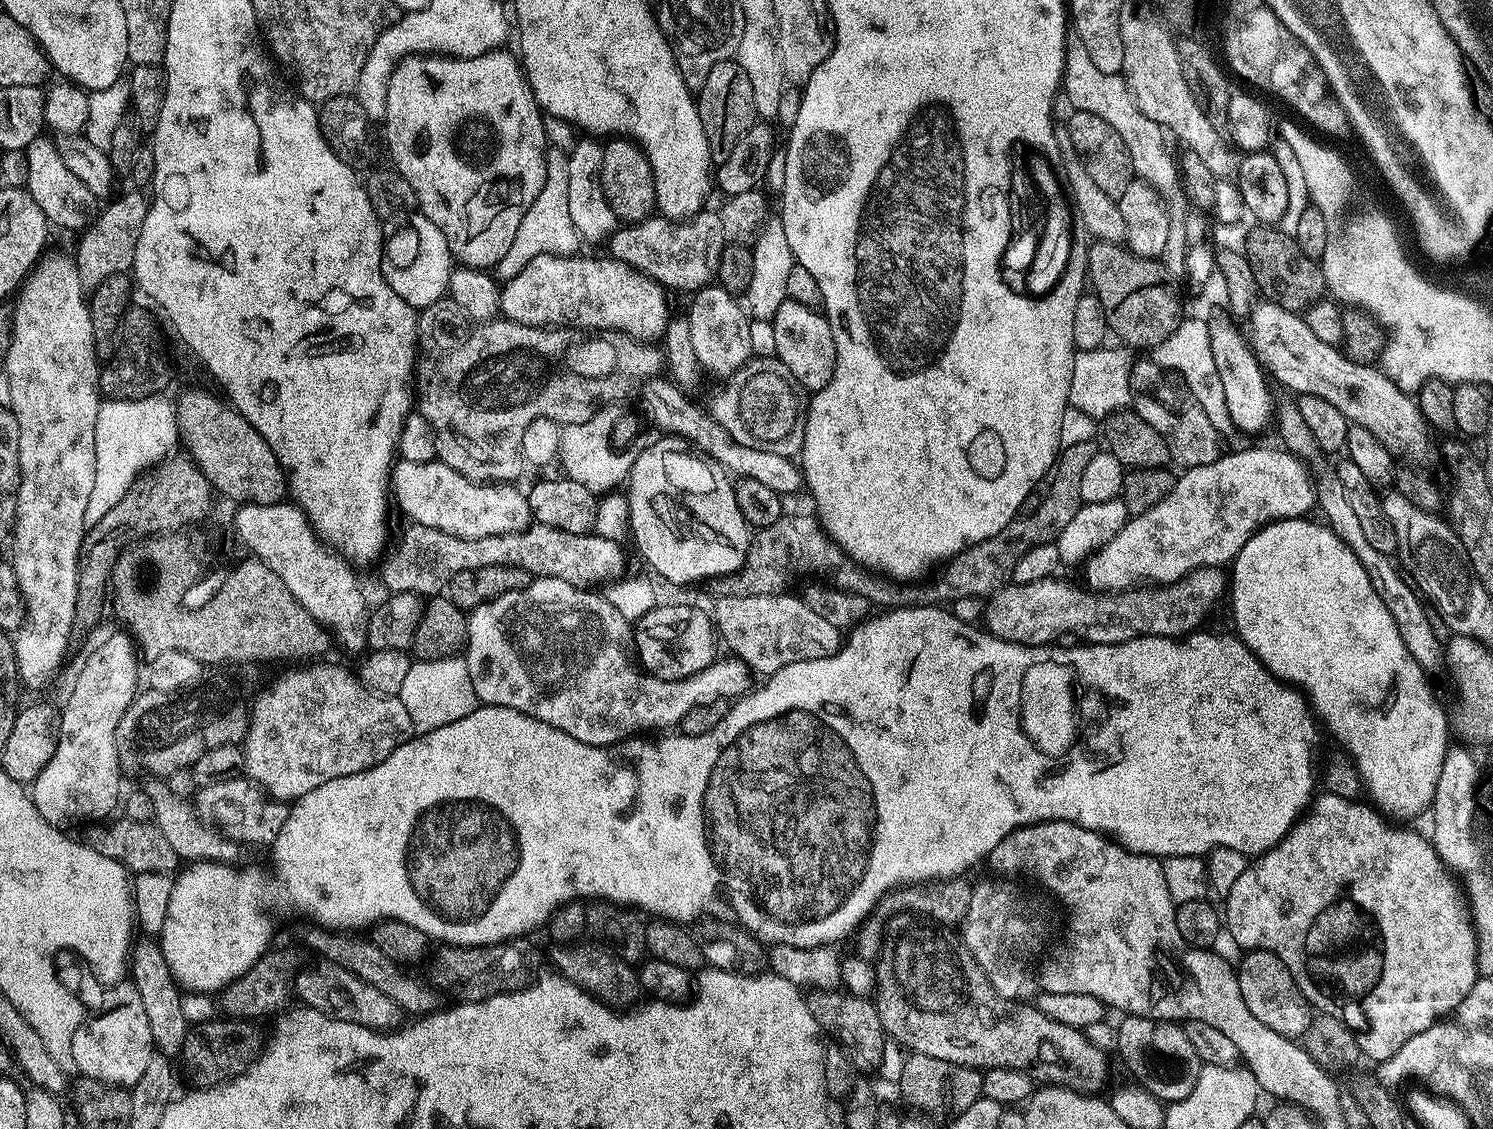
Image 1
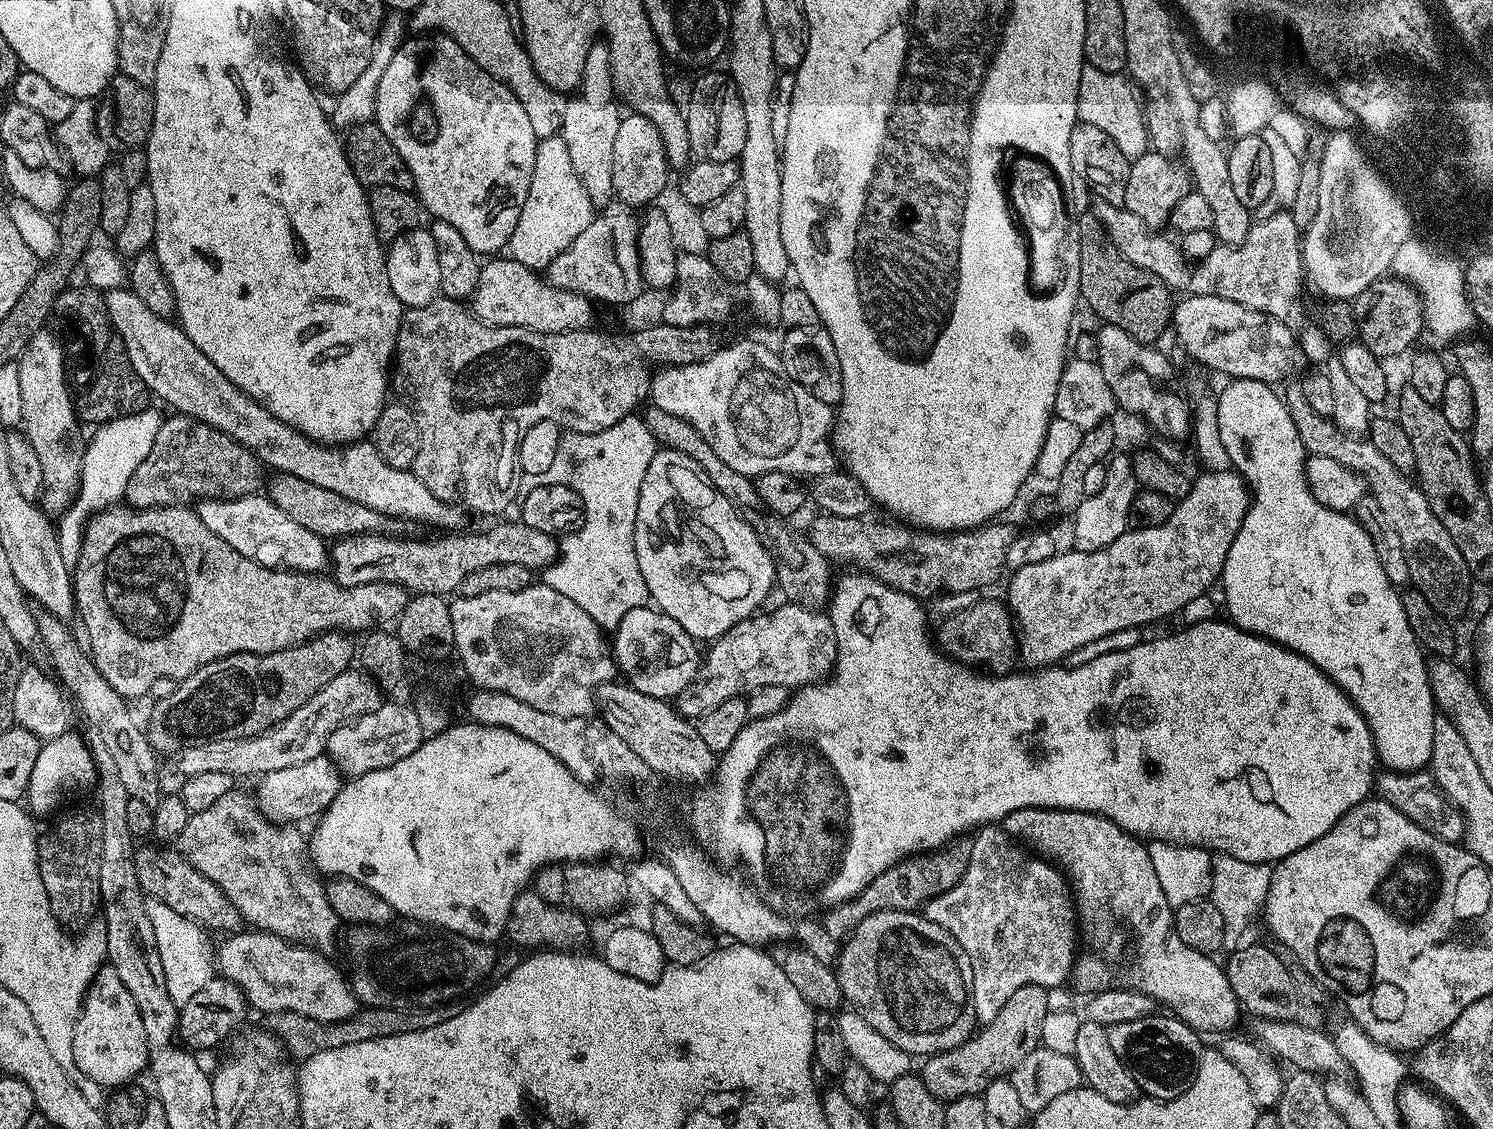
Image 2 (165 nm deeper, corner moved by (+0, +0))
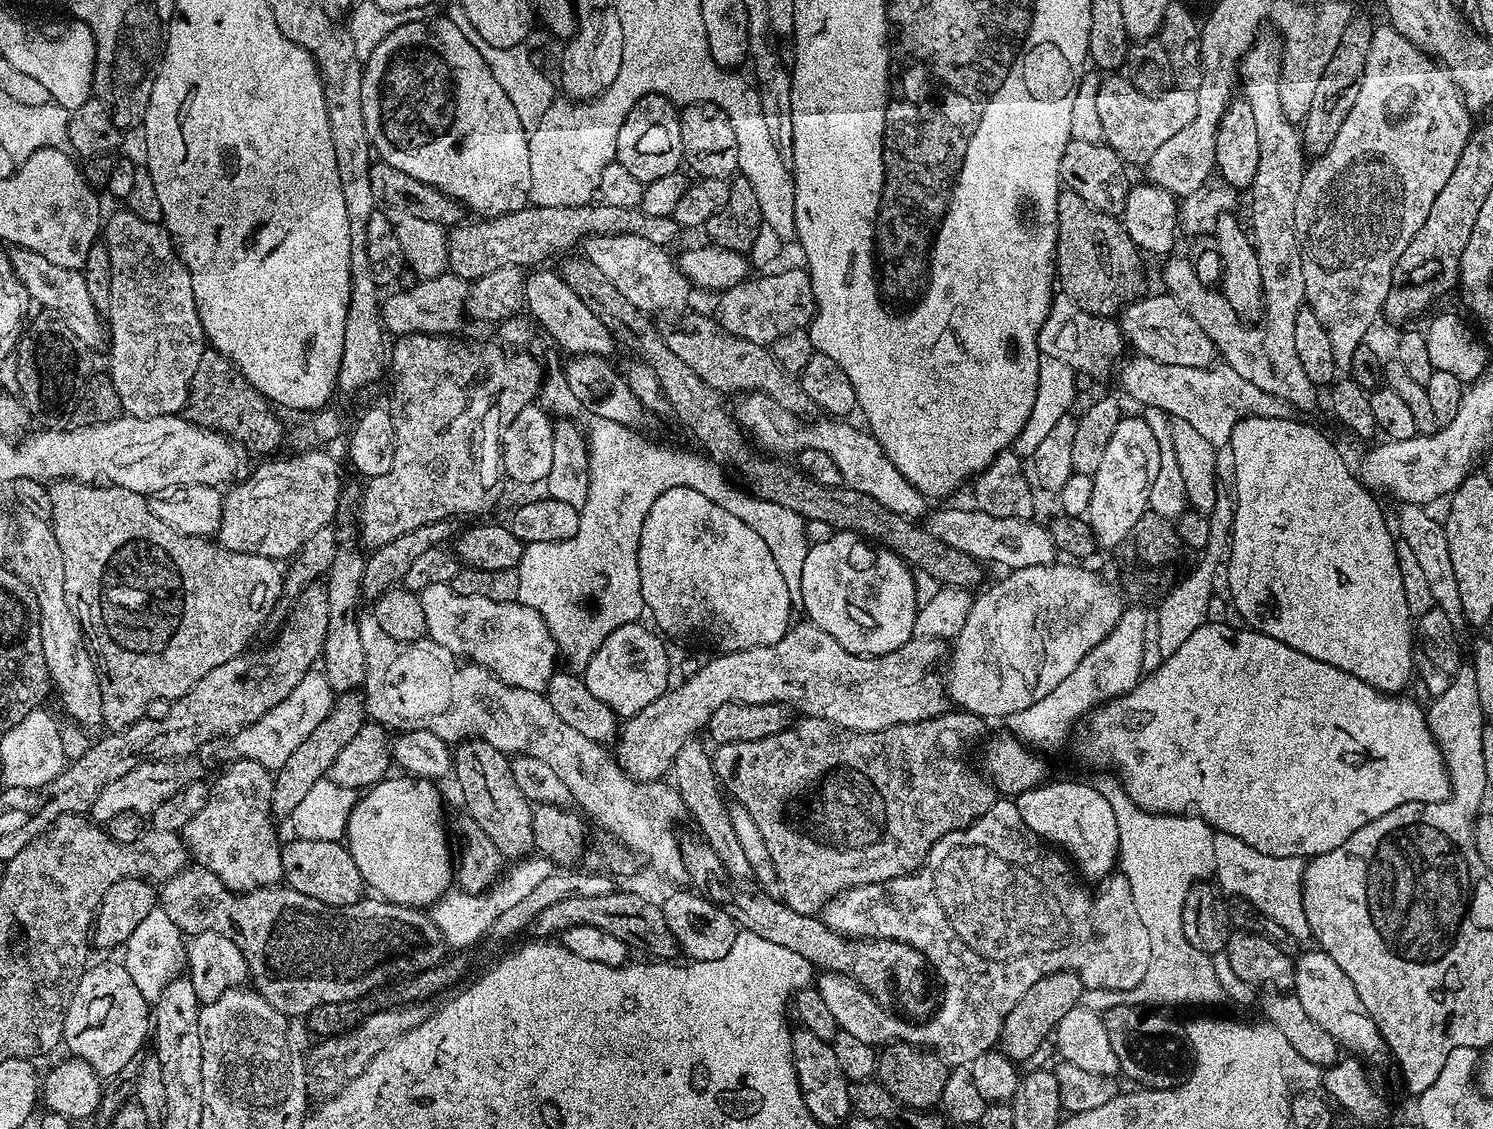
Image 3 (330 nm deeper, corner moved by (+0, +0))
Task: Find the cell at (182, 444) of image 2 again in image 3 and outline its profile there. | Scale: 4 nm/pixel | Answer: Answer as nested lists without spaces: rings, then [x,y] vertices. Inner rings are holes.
[[[211,346],[205,347],[202,362],[198,362],[198,370],[194,370],[188,403],[182,413],[184,419],[209,432],[221,432],[241,449],[249,448],[264,458],[284,440],[284,424],[276,417],[275,411],[277,409],[270,401],[244,379],[221,352]]]

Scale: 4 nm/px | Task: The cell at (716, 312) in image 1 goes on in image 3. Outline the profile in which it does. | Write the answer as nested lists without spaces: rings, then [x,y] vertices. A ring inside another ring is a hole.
[[[593,234],[582,245],[583,255],[594,262],[594,266],[598,266],[598,270],[614,282],[614,287],[645,314],[680,312],[689,307],[688,295],[694,292],[693,285],[681,274],[679,263],[668,257],[668,251],[665,245],[638,238],[634,234]]]

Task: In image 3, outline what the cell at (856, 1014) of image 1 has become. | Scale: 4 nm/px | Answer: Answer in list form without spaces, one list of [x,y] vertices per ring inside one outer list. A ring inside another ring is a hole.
[[[698,738],[690,739],[686,745],[678,750],[675,762],[672,767],[672,780],[677,788],[677,792],[683,800],[683,804],[689,817],[698,824],[697,831],[705,839],[711,849],[714,850],[719,861],[726,868],[735,881],[747,883],[753,876],[753,866],[747,861],[746,854],[743,853],[742,844],[738,839],[738,834],[734,831],[734,826],[730,823],[728,804],[725,800],[722,786],[713,770],[712,757],[709,749],[705,749]]]

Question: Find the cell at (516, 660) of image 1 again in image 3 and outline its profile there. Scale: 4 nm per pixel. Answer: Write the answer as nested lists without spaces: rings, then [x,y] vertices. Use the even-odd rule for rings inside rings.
[[[447,584],[426,586],[426,590],[422,590],[418,595],[422,602],[422,611],[426,614],[427,639],[438,642],[438,646],[446,646],[446,650],[450,650],[453,657],[463,658],[490,670],[504,684],[535,692],[544,692],[547,689],[550,678],[558,671],[558,649],[546,622],[533,608],[519,602],[503,604],[490,598],[459,596]]]

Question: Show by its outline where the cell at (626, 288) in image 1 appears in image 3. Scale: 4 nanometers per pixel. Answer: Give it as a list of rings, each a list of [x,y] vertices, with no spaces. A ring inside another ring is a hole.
[[[449,270],[429,280],[420,280],[405,292],[396,292],[393,296],[385,295],[380,306],[380,318],[384,322],[385,333],[393,337],[409,336],[415,332],[425,332],[427,336],[456,334],[464,320],[466,321],[469,287],[469,281]]]

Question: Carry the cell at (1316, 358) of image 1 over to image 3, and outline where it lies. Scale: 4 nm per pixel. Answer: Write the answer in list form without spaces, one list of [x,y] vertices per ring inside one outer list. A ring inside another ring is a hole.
[[[1145,294],[1119,313],[1118,323],[1131,351],[1154,362],[1195,368],[1211,368],[1217,363],[1218,353],[1214,342],[1173,296]]]

